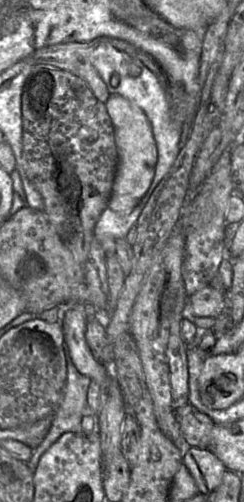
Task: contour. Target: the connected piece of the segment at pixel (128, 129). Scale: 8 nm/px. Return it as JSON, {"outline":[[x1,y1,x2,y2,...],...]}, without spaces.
{"outline":[[110,95,107,111,114,125,119,161,110,197,110,207,119,213,131,212,149,190,158,163,158,150,152,125,145,112,121,95]]}

